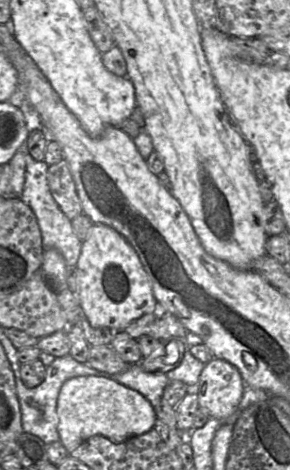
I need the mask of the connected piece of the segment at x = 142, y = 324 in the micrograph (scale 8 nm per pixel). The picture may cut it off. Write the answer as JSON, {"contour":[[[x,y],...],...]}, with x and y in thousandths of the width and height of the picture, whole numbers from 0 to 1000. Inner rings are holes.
{"contour":[[[541,645],[521,666],[507,666],[417,702],[462,721],[514,713],[552,726],[583,719],[641,723],[652,706],[628,687],[555,647]]]}

